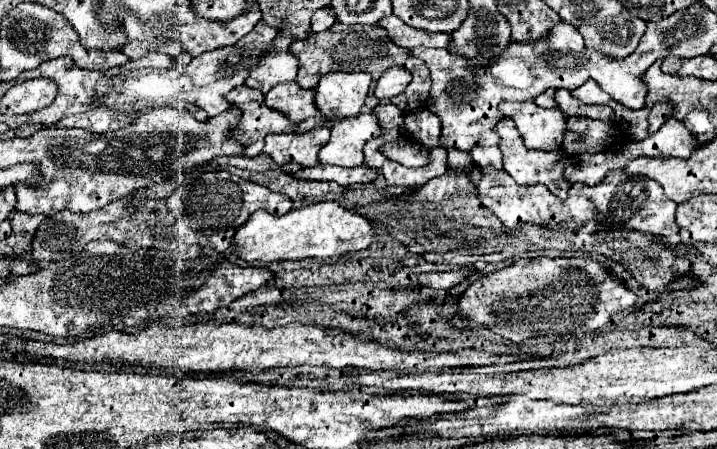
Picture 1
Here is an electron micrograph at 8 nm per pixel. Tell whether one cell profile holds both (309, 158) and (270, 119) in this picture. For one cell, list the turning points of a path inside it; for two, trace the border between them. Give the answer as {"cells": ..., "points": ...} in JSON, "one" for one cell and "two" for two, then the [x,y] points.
{"cells":"two","points":[[263,153],[264,138],[268,134],[287,132],[293,129],[307,132],[311,131],[312,128],[323,125],[331,127]]}

